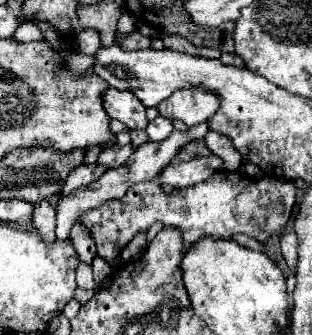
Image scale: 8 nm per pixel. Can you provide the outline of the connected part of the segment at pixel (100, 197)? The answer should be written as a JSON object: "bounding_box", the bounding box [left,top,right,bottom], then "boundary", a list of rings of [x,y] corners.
{"bounding_box":[56,124,208,240],"boundary":[[[198,124],[196,128],[190,128],[188,132],[178,132],[174,130],[172,136],[168,136],[168,140],[162,140],[162,142],[146,142],[142,146],[138,146],[132,156],[128,158],[128,162],[120,168],[112,168],[108,170],[100,180],[84,186],[84,188],[78,188],[70,194],[60,194],[58,198],[58,204],[56,204],[56,232],[58,232],[58,238],[60,240],[68,240],[70,236],[70,230],[76,222],[76,218],[80,218],[82,214],[86,214],[88,210],[92,208],[98,208],[100,204],[104,204],[106,200],[116,200],[116,198],[122,198],[130,186],[138,184],[138,182],[148,182],[148,180],[154,180],[160,170],[176,156],[178,148],[188,144],[188,140],[202,140],[206,136],[208,128],[204,128],[204,124]]]}

